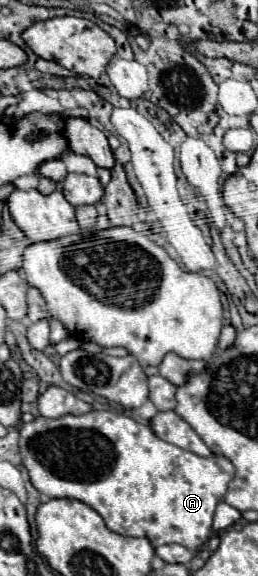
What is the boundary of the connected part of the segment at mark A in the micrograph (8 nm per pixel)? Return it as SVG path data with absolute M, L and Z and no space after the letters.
M93 410L89 414L83 414L83 416L61 416L61 418L43 418L43 416L37 416L35 420L27 422L21 426L19 430L19 452L21 452L21 458L23 458L23 464L29 472L29 478L31 478L31 484L41 492L45 494L47 498L77 498L81 502L85 502L87 506L91 506L93 510L97 510L101 514L101 518L105 520L107 528L111 532L117 532L117 534L123 534L123 536L143 536L143 538L149 538L149 542L157 548L157 546L163 546L163 544L181 544L185 548L189 548L191 552L197 552L211 536L211 522L213 522L213 514L215 514L215 506L223 500L225 492L227 492L227 484L233 480L235 476L235 468L231 464L231 460L227 460L225 456L217 456L217 454L211 454L207 458L203 456L197 456L189 450L183 450L179 446L173 446L169 442L163 442L161 438L155 436L155 432L151 430L151 426L147 424L137 424L133 418L125 416L125 414L117 414L117 412L109 412L109 410Z

